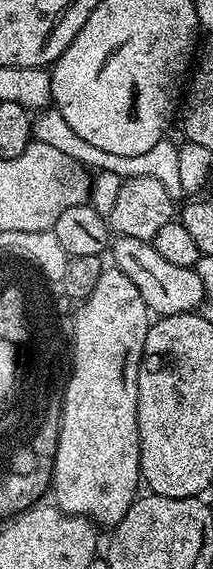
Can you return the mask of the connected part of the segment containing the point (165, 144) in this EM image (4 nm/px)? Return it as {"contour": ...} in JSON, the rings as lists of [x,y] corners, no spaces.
{"contour":[[[48,108],[34,115],[32,137],[43,144],[52,145],[57,151],[63,152],[75,162],[82,163],[90,171],[96,172],[95,170],[97,170],[115,174],[121,180],[136,178],[137,176],[148,176],[152,177],[153,180],[161,181],[165,190],[172,196],[179,196],[184,193],[180,179],[179,146],[176,143],[173,144],[169,138],[158,141],[157,144],[153,144],[152,148],[149,148],[149,151],[138,156],[114,155],[113,152],[102,151],[101,148],[86,143],[81,136],[73,132],[73,128],[69,127],[65,116],[61,116],[61,112],[54,108]]]}

